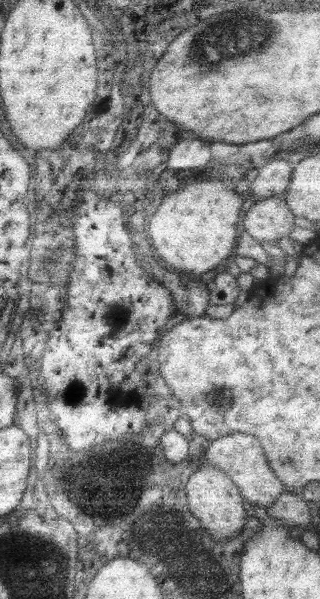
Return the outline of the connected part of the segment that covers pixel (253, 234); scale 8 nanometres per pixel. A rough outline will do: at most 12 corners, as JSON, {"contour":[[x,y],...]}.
{"contour":[[280,196],[256,202],[243,232],[257,243],[288,237],[294,216]]}

